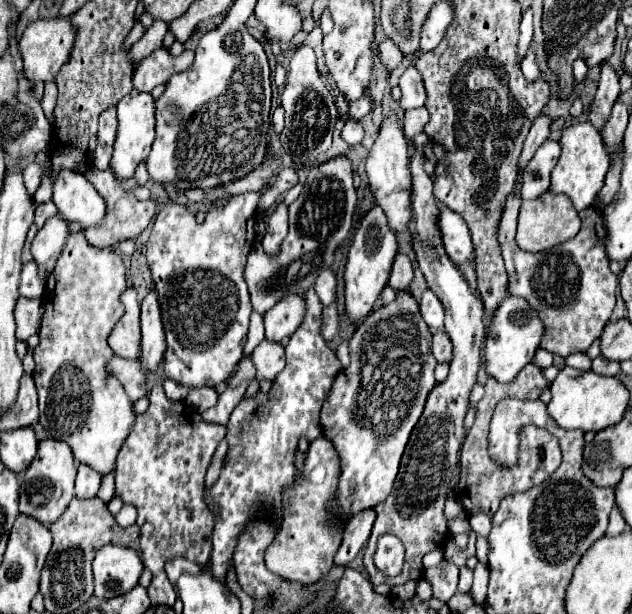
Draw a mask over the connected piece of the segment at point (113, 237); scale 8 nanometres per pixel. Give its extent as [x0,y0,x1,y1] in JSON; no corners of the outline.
[84,168,156,248]

